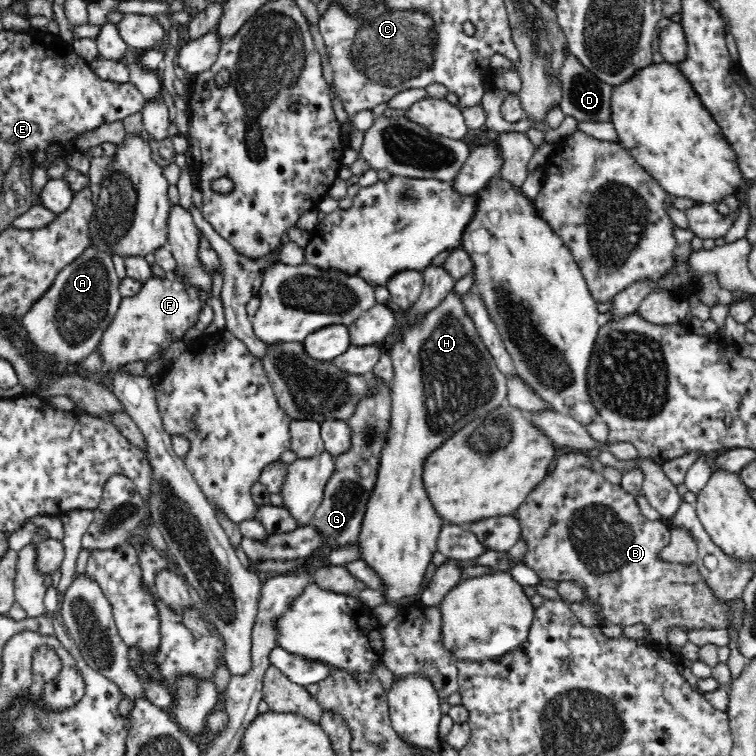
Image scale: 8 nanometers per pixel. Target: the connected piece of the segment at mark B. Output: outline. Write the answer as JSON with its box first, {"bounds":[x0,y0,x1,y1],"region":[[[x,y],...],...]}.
{"bounds":[511,451,744,649],"region":[[[580,451],[560,455],[555,460],[556,464],[554,464],[554,468],[548,470],[548,474],[542,478],[541,484],[538,484],[538,487],[533,492],[530,492],[526,500],[511,514],[514,518],[518,519],[521,532],[520,539],[526,543],[526,552],[523,554],[522,563],[534,570],[541,579],[547,578],[548,580],[554,580],[554,582],[568,581],[580,585],[582,591],[584,591],[584,598],[582,598],[581,602],[596,607],[596,619],[598,619],[597,626],[614,625],[623,628],[625,626],[634,626],[634,624],[643,624],[646,631],[646,636],[644,637],[646,641],[645,644],[654,647],[654,649],[670,648],[669,638],[667,636],[674,627],[680,628],[680,630],[687,634],[688,631],[708,628],[708,626],[726,629],[728,622],[735,622],[737,626],[741,626],[742,618],[744,618],[743,601],[738,601],[731,607],[726,607],[726,605],[718,603],[716,597],[714,597],[714,593],[712,593],[712,589],[704,583],[704,579],[702,579],[702,575],[700,575],[700,571],[698,571],[696,564],[688,566],[676,562],[668,562],[664,559],[661,556],[661,552],[670,542],[672,529],[667,521],[662,519],[652,521],[644,517],[644,515],[640,513],[640,509],[638,509],[636,497],[624,491],[621,485],[614,485],[612,482],[608,482],[601,471],[594,471],[594,469],[592,469],[591,459],[590,456]]]}

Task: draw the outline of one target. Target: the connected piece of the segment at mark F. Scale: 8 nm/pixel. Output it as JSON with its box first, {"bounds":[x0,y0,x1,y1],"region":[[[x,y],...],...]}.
{"bounds":[96,276,202,369],"region":[[[154,276],[136,295],[121,299],[112,322],[102,335],[96,352],[100,353],[105,369],[118,369],[130,362],[146,362],[166,351],[172,342],[182,339],[190,326],[195,328],[202,305],[194,286],[182,284],[171,276],[165,280]]]}

